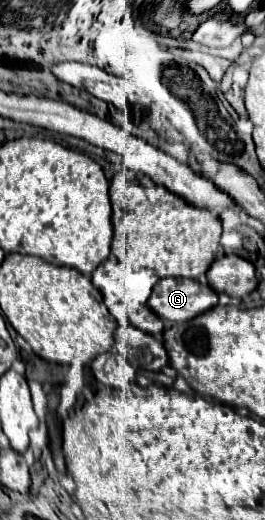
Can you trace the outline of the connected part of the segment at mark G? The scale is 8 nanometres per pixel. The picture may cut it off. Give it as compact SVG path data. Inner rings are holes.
M167 277L153 285L149 307L161 319L181 323L197 317L205 309L217 305L217 293L209 285L201 285L195 279Z

